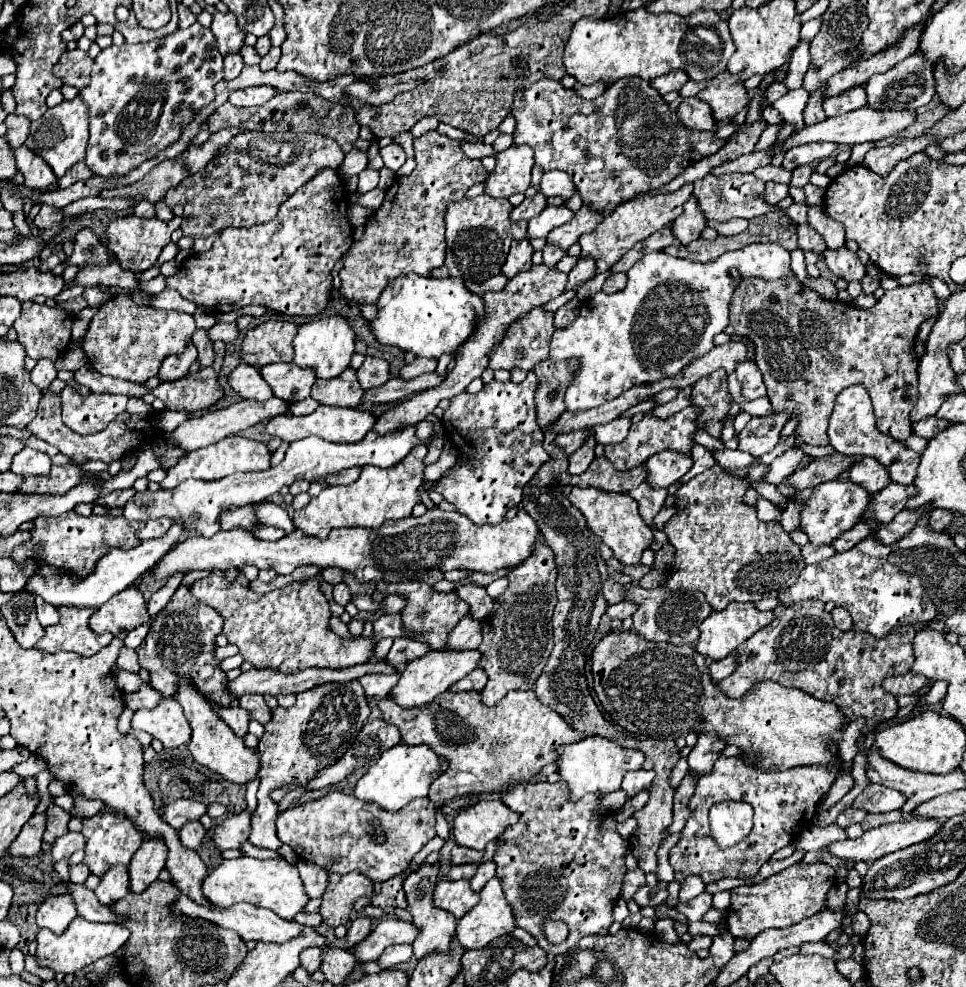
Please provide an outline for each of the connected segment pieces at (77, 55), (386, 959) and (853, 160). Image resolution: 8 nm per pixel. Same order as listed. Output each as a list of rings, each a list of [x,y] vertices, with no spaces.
[[[68,50],[54,66],[54,74],[62,78],[64,84],[84,88],[90,84],[90,68],[92,58],[84,50]]]
[[[394,944],[382,952],[378,962],[382,968],[394,968],[394,966],[406,962],[410,956],[412,956],[412,944]]]
[[[876,142],[856,144],[856,146],[852,148],[852,156],[850,156],[850,160],[848,160],[848,166],[856,166],[856,164],[862,164],[862,158],[864,158],[864,154],[866,154],[870,148],[874,148],[874,144],[876,144]]]

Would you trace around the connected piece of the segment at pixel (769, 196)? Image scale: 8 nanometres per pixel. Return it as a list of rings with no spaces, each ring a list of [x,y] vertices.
[[[766,182],[766,192],[764,198],[768,204],[778,204],[788,196],[788,186],[786,184],[776,184],[776,182]]]

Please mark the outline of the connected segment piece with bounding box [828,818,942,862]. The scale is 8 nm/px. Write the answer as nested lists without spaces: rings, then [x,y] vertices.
[[[916,818],[916,820],[902,820],[902,822],[894,822],[894,824],[884,824],[884,826],[878,826],[878,828],[872,828],[868,832],[864,832],[860,838],[856,840],[842,840],[842,842],[834,842],[828,846],[828,850],[842,858],[842,860],[854,860],[854,862],[874,862],[890,852],[896,852],[896,850],[902,850],[902,848],[908,848],[912,844],[918,844],[918,842],[924,842],[924,840],[930,840],[934,834],[938,834],[940,830],[940,822],[938,820],[926,820],[926,818]]]

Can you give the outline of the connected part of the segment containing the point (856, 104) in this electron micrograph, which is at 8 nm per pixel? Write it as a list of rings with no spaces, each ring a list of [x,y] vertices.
[[[854,86],[838,96],[830,96],[826,98],[824,102],[824,112],[826,116],[838,116],[838,114],[844,114],[844,112],[852,112],[852,110],[858,110],[866,104],[866,92],[864,92],[864,86]]]

